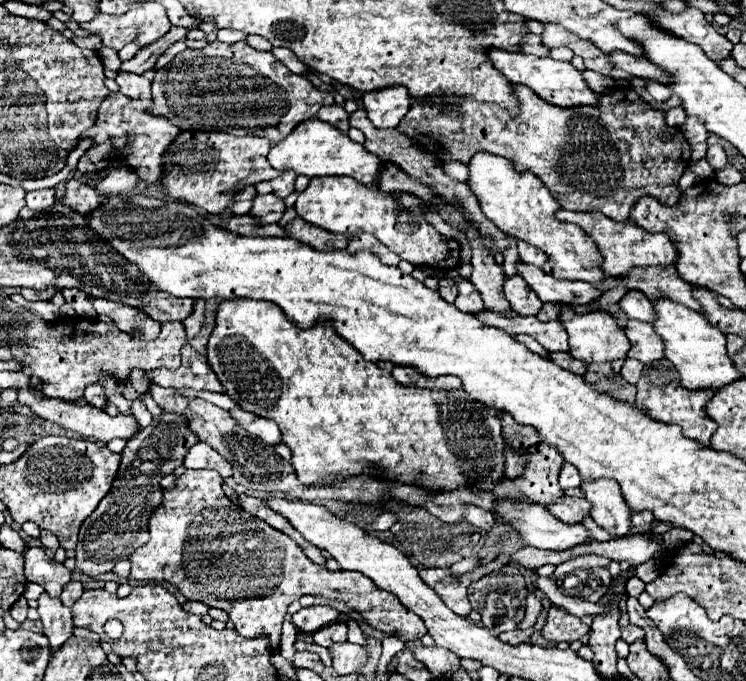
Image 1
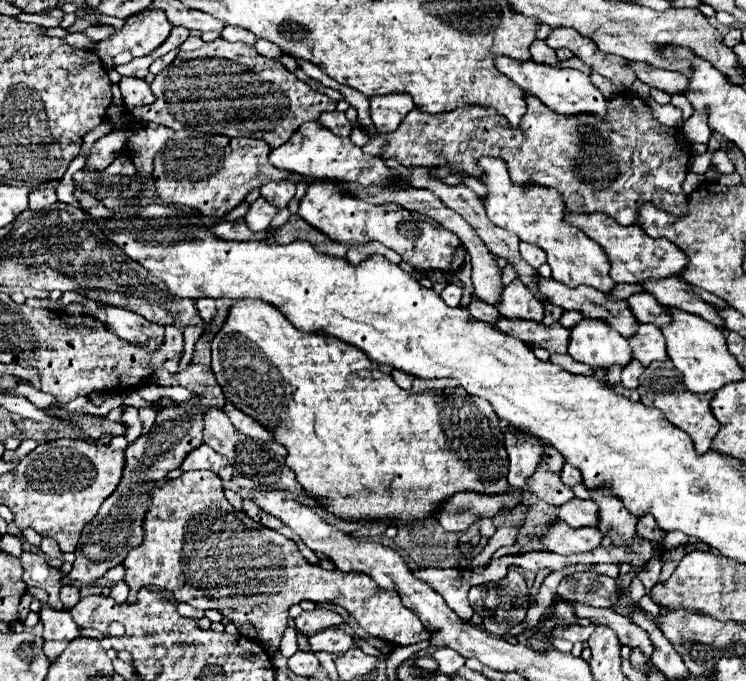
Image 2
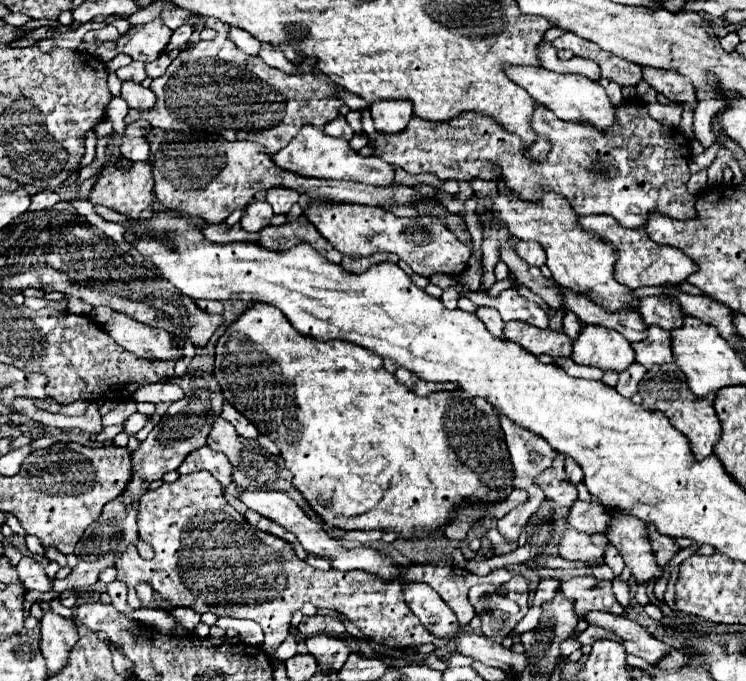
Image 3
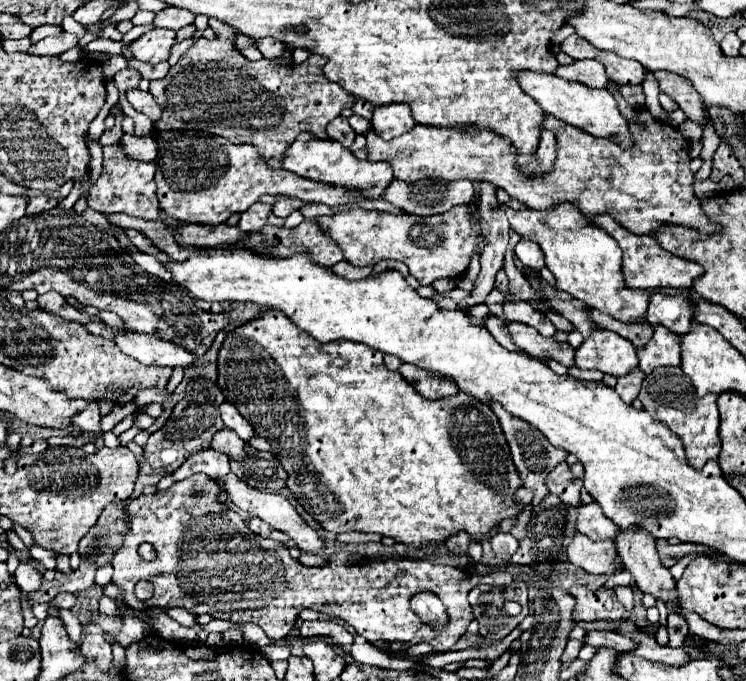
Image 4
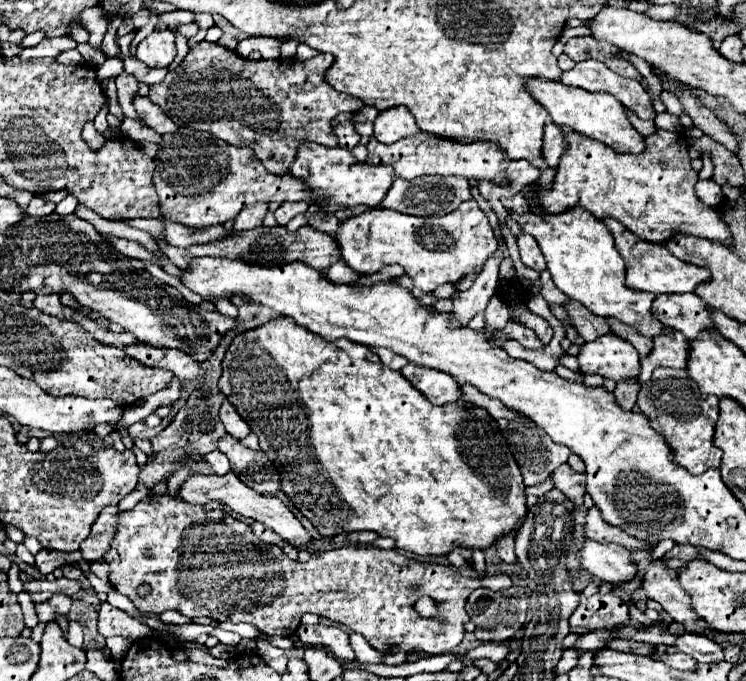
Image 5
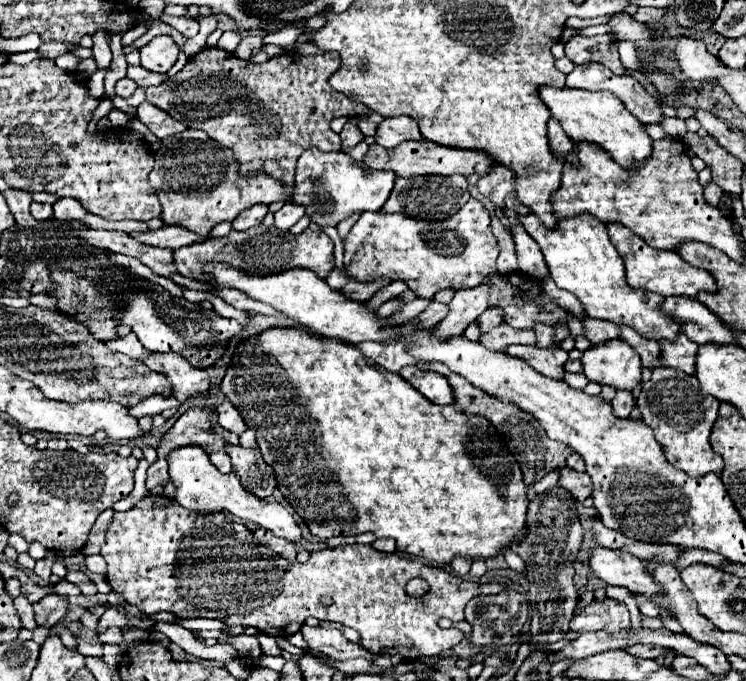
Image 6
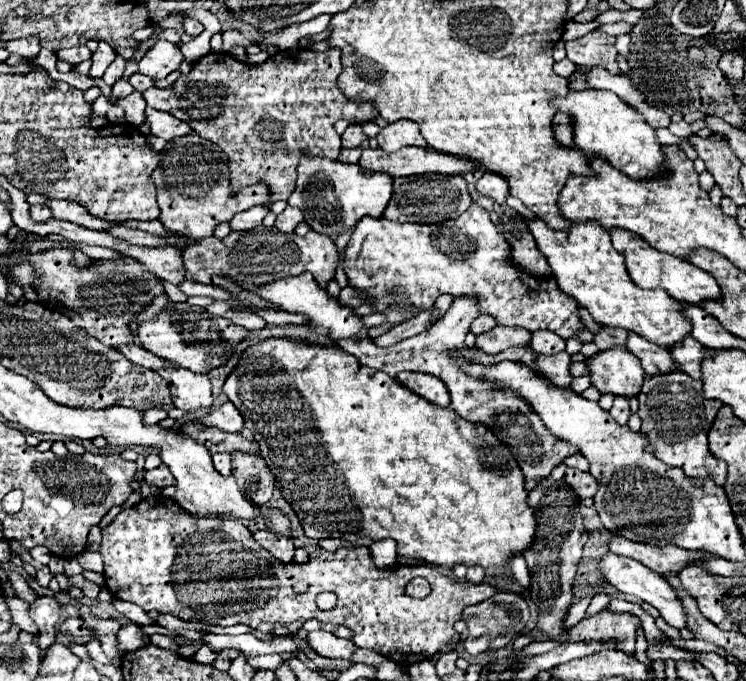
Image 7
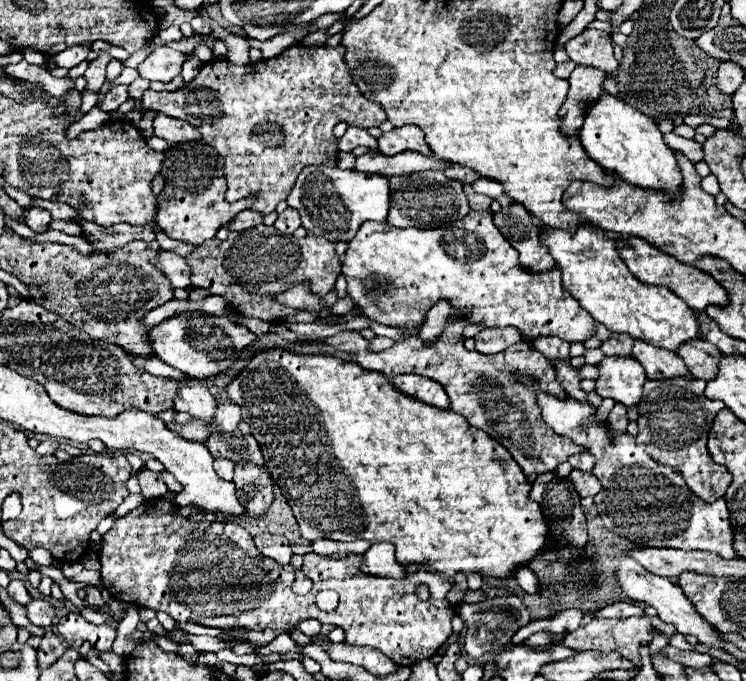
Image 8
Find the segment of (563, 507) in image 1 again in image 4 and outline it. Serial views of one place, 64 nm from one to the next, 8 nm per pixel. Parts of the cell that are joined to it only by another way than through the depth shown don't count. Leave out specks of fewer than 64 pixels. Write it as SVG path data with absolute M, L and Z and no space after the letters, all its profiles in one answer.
M592 502L592 504L580 504L578 506L578 532L588 536L590 540L614 540L616 534L620 532L620 528L616 524L612 524L612 520L608 520L602 512L602 508Z

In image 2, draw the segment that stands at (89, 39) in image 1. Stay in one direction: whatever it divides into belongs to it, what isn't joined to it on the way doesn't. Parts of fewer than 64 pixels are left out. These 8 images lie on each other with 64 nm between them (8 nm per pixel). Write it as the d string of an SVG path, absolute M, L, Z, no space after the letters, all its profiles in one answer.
M78 32L78 34L68 34L68 36L64 38L64 42L68 42L68 44L74 46L74 48L88 48L88 50L94 50L94 48L96 48L96 42L88 40L82 32Z

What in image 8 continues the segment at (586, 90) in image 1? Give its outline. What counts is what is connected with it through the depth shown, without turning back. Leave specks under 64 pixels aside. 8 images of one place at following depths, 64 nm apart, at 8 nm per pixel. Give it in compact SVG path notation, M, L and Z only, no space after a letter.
M602 94L602 98L588 108L588 116L584 118L584 126L578 136L590 158L606 170L612 170L624 182L644 190L666 192L670 198L680 196L682 172L678 168L674 150L666 144L654 118L638 112L630 104L624 104L616 96Z

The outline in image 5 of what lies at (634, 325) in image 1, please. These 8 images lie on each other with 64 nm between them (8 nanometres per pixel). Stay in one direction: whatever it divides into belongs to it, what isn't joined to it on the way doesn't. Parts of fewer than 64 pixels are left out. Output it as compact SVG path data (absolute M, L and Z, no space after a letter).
M672 332L670 336L656 336L654 338L654 350L650 356L642 358L642 374L638 378L640 384L650 380L652 370L658 366L670 366L670 368L682 368L688 362L688 340L680 332Z

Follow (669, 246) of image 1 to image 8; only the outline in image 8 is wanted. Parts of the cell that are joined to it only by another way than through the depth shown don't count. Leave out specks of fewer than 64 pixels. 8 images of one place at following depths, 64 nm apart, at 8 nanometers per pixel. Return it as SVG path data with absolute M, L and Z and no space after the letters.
M630 236L626 240L618 240L616 246L618 246L618 252L624 258L626 266L630 268L630 272L638 280L642 280L644 284L664 284L666 288L670 288L676 296L680 296L688 306L692 306L698 312L706 310L712 304L714 306L728 306L728 302L730 302L728 294L724 292L724 288L710 274L706 274L698 268L692 268L688 264L678 262L674 256L668 256L666 252L656 250L650 242L642 240L642 238Z

